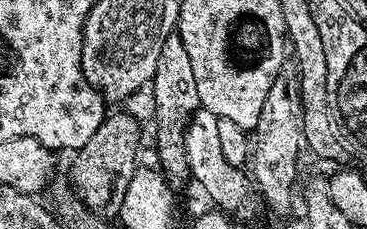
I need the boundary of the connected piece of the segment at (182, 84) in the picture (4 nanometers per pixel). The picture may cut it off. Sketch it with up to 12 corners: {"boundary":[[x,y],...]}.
{"boundary":[[176,32],[152,81],[158,158],[171,183],[190,174],[186,131],[200,103]]}

